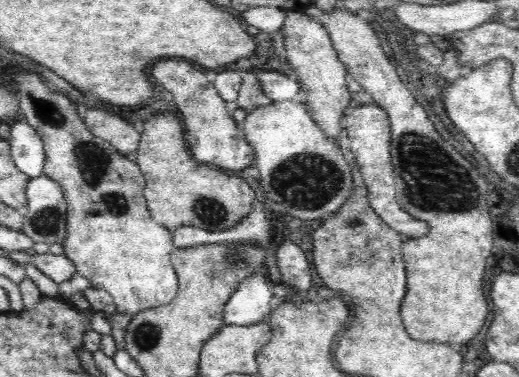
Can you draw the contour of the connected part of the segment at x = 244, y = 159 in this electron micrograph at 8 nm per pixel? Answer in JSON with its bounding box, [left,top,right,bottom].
[150,60,254,171]

